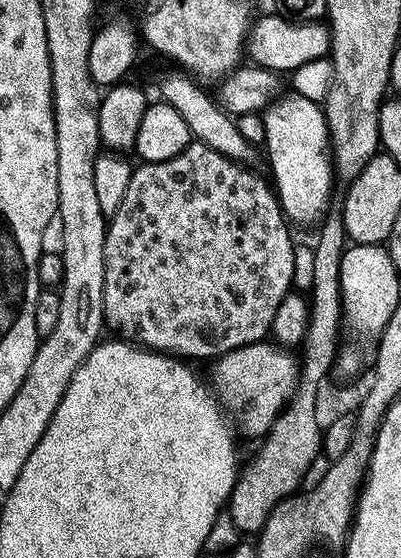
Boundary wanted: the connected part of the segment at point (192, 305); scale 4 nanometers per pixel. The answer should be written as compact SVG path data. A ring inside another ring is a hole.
M192 141L189 146L177 157L173 157L169 161L161 161L160 163L143 163L136 166L131 172L131 180L125 189L125 201L121 201L121 205L117 209L115 215L110 216L107 225L107 236L105 237L105 249L103 250L103 260L105 261L105 293L103 294L103 322L108 332L116 331L118 338L123 341L130 341L136 345L142 345L153 351L162 351L176 357L186 357L188 360L195 359L214 360L216 357L229 353L238 347L244 347L250 343L257 343L268 338L269 332L274 328L275 318L277 317L277 309L281 305L281 301L292 290L293 269L294 269L294 249L296 244L291 241L291 235L287 232L289 228L288 220L285 218L285 212L277 198L276 192L273 190L272 184L266 178L262 179L259 175L251 172L250 166L244 165L236 160L225 157L221 153L217 153L217 149L209 149L209 145L198 141Z

